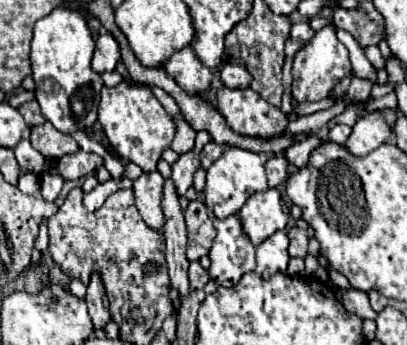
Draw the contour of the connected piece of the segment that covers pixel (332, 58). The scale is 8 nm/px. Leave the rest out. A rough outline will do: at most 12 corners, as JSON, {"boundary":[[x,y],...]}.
{"boundary":[[330,22],[292,64],[292,96],[316,102],[352,64]]}

